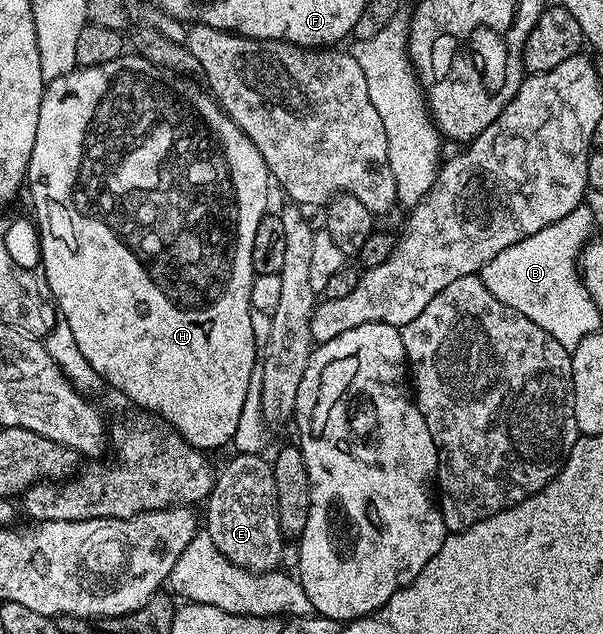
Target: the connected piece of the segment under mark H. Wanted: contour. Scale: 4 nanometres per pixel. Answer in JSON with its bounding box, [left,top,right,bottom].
[27,53,271,453]

